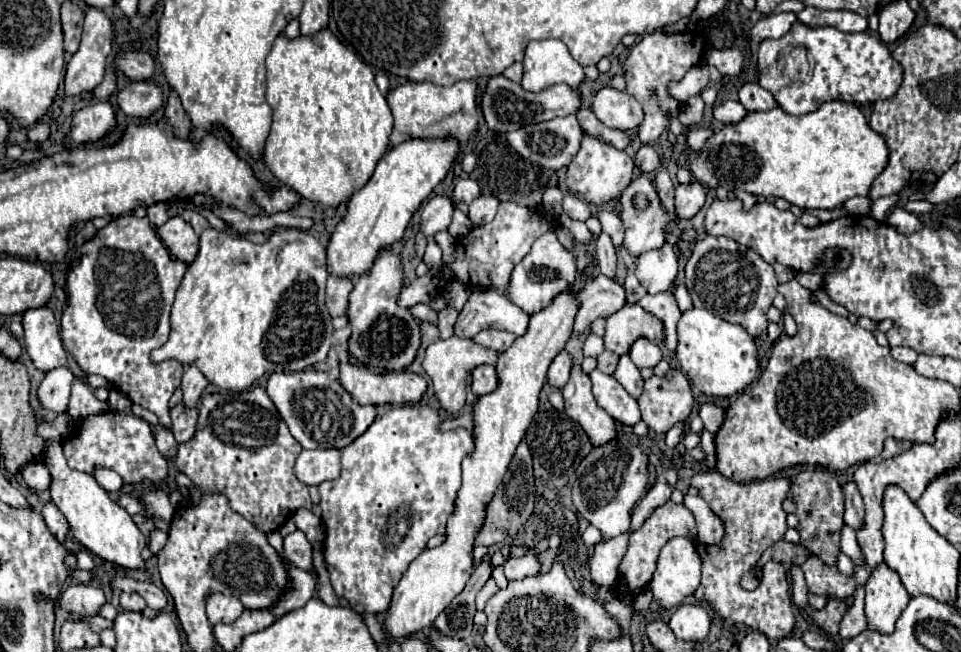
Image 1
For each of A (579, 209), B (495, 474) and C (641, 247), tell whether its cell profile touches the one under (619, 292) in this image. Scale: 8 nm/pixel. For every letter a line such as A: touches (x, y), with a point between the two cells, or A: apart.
A: apart
B: touches (577, 311)
C: apart

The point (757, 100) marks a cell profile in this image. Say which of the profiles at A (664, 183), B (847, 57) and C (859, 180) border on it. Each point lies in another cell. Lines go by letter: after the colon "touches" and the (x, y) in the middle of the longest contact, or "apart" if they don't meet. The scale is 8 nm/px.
A: apart
B: touches (769, 92)
C: touches (763, 110)

